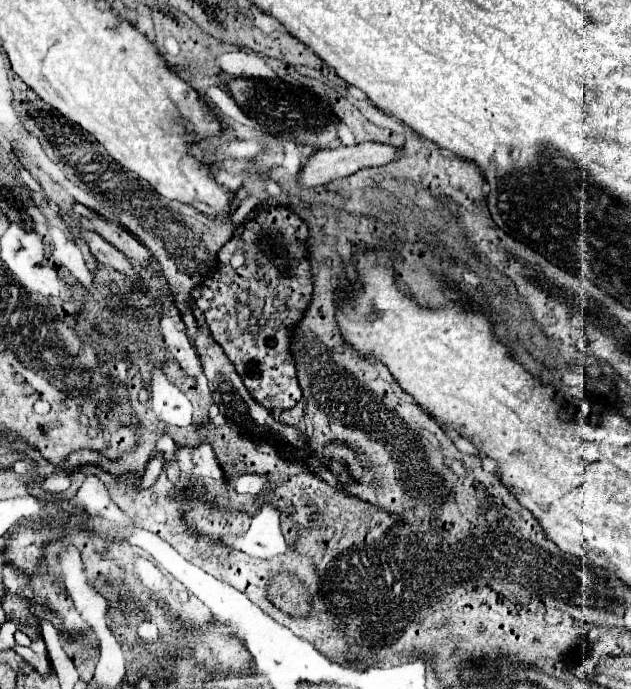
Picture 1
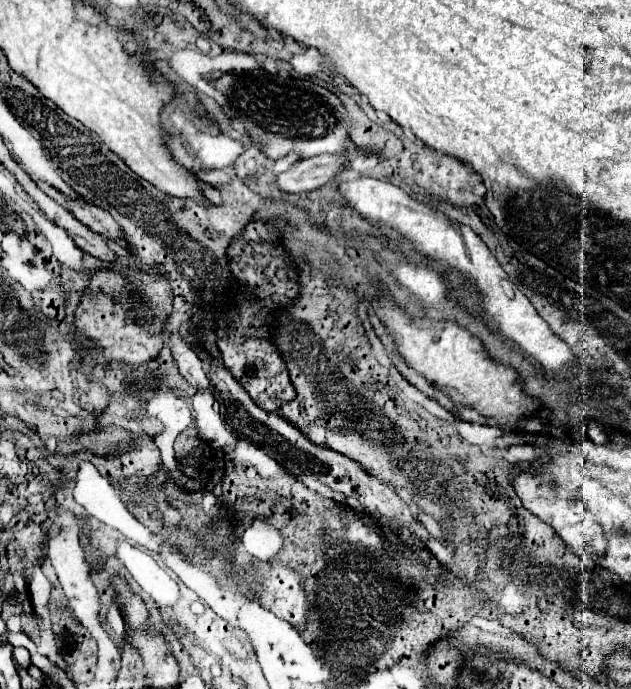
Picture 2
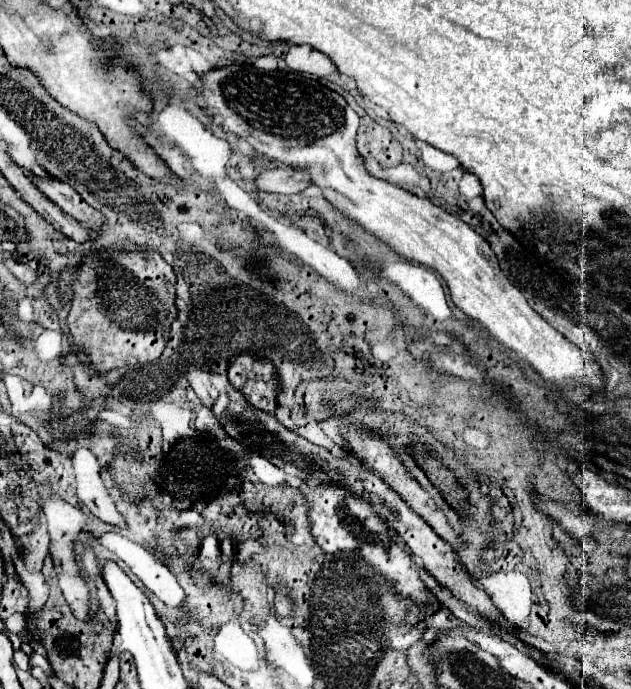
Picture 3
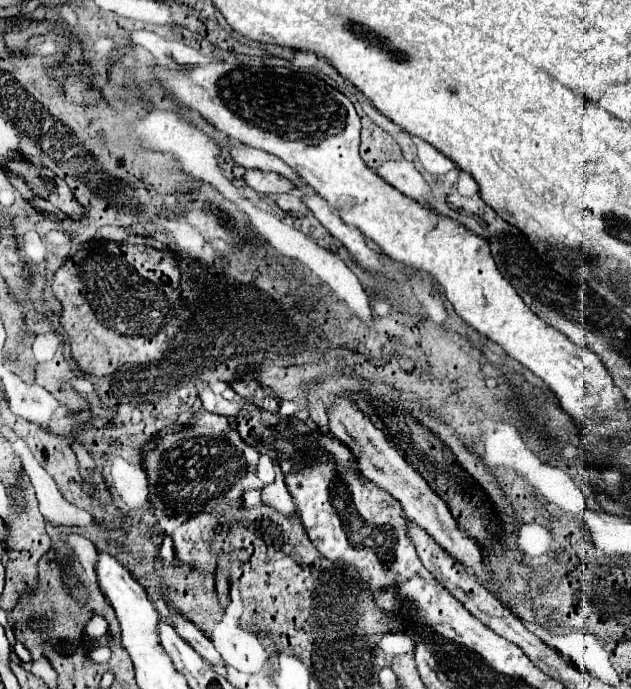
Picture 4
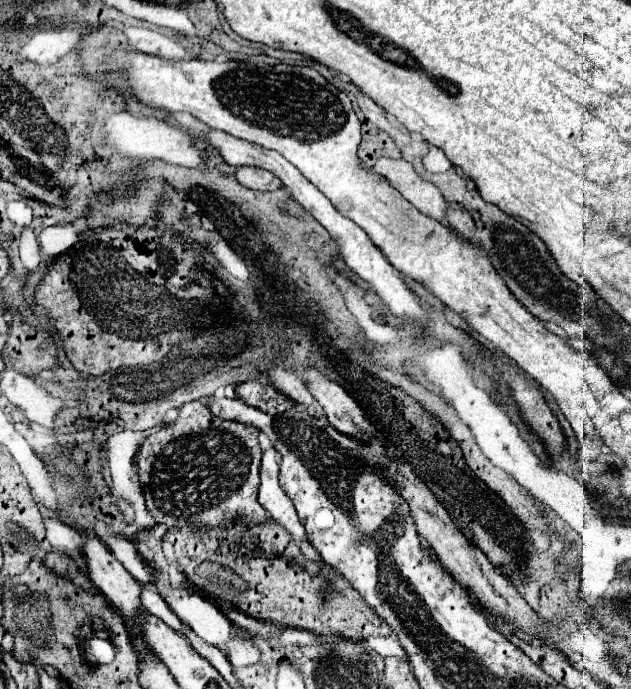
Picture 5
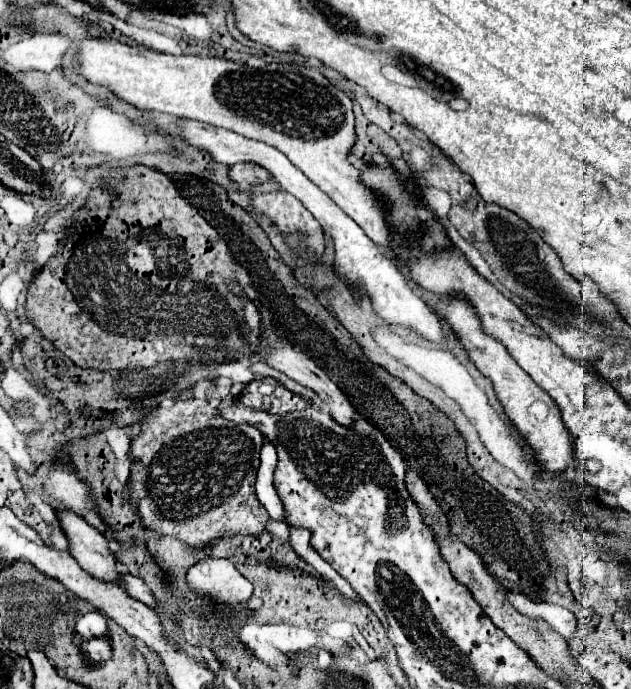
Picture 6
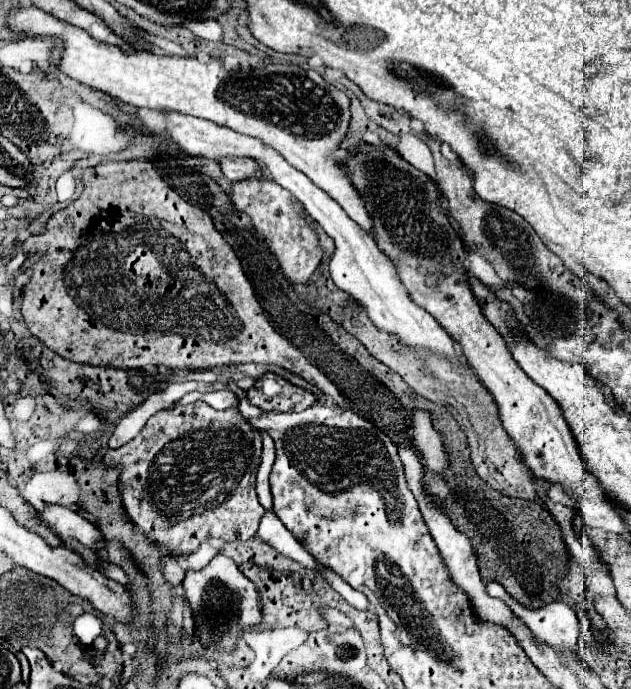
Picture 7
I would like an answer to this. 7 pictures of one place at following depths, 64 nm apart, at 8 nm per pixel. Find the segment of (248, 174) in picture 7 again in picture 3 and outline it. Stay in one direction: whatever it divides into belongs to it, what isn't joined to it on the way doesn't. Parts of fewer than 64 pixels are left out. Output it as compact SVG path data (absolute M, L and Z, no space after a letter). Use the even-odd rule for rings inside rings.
M276 168L264 170L254 178L254 184L262 192L278 192L278 194L296 194L308 188L308 176L304 172L296 172L296 168Z

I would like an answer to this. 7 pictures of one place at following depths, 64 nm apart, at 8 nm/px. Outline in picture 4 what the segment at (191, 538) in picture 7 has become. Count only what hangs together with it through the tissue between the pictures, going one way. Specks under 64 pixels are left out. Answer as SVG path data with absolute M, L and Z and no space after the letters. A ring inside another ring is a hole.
M196 410L190 424L172 434L158 434L154 448L144 454L150 506L174 518L212 514L216 504L242 502L248 488L264 486L256 476L258 458L260 452L242 440L228 418Z

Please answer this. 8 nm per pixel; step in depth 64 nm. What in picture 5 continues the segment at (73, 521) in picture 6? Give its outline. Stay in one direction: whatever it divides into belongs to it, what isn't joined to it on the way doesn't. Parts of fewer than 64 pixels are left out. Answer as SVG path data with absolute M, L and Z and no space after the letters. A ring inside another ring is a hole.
M74 526L76 532L80 534L82 542L84 542L84 568L86 574L90 576L90 580L110 598L110 602L114 602L118 606L118 610L122 612L122 616L134 616L138 612L138 608L142 608L140 604L140 586L138 582L128 574L128 570L114 558L114 554L108 550L108 546L92 532L86 532L82 526Z

